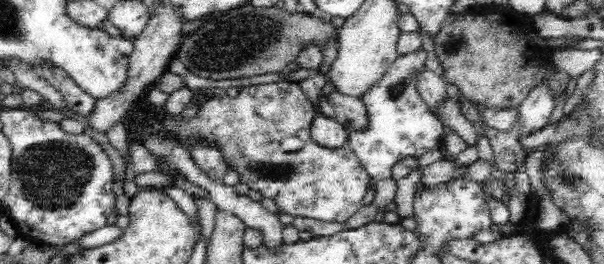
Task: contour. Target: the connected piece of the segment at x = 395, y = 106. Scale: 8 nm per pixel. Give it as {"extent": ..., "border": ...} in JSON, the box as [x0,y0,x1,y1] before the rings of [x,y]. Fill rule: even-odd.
{"extent":[346,47,443,182],"border":[[[423,47],[414,53],[399,55],[388,68],[386,76],[362,97],[367,108],[368,123],[359,131],[349,132],[346,143],[374,182],[391,179],[395,163],[411,155],[421,158],[443,141],[443,123],[435,114],[427,111],[427,104],[416,86],[416,75],[425,68],[427,57],[428,53]]]}

